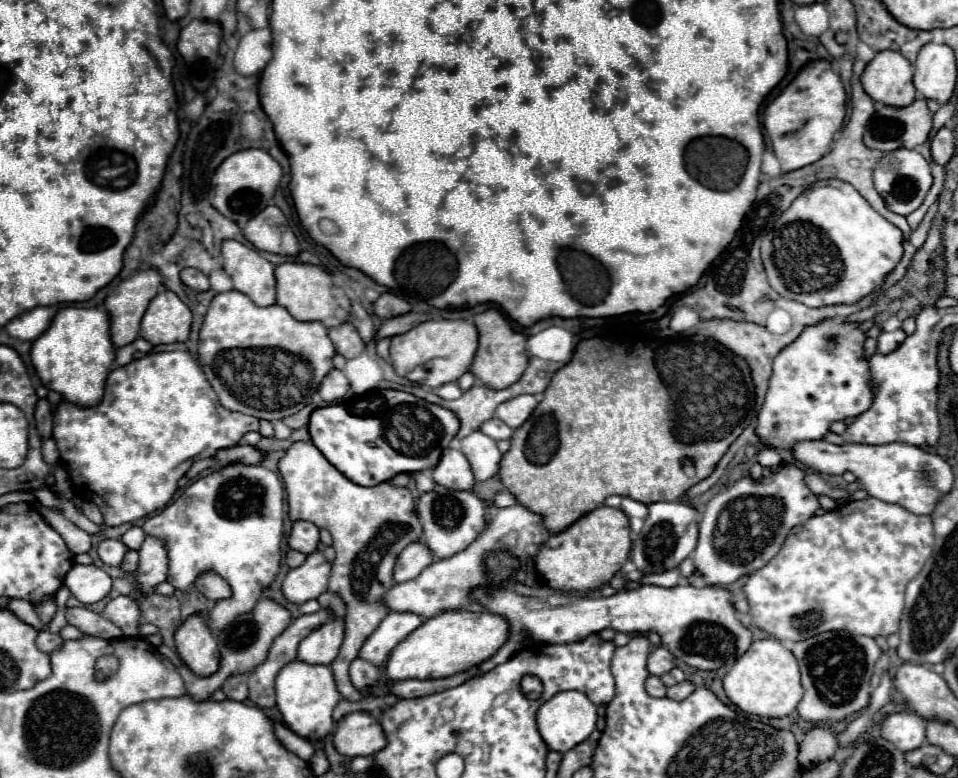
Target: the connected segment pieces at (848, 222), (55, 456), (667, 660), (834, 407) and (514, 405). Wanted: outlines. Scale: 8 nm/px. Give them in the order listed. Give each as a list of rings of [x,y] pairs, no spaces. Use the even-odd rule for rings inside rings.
[[[837,179],[817,181],[773,223],[763,235],[761,257],[765,263],[769,285],[783,297],[799,301],[807,307],[823,305],[853,305],[865,295],[879,289],[887,275],[903,257],[903,233],[899,227],[883,219],[853,185]]]
[[[53,439],[43,441],[43,457],[45,457],[47,465],[51,465],[51,467],[57,465],[57,461],[59,461],[59,453],[57,453],[57,447],[55,447],[55,441],[53,441]]]
[[[657,647],[649,655],[649,659],[647,659],[647,671],[649,671],[649,675],[661,677],[663,673],[667,673],[673,667],[675,667],[675,659],[673,659],[673,655],[665,647]]]
[[[837,319],[805,327],[773,361],[773,375],[757,417],[757,435],[765,437],[775,449],[787,449],[803,439],[823,439],[833,421],[867,411],[873,393],[867,359],[861,353],[863,341],[865,333],[857,325],[845,325]]]
[[[533,395],[513,397],[513,399],[509,399],[497,407],[495,417],[501,419],[503,423],[507,423],[511,429],[517,429],[529,419],[529,415],[537,407],[537,403],[539,403],[539,399]]]

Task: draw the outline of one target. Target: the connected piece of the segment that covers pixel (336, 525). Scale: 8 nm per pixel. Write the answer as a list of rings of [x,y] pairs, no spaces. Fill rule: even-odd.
[[[311,441],[293,443],[279,461],[289,501],[291,521],[311,521],[319,529],[327,529],[333,537],[337,559],[333,563],[329,593],[337,593],[345,605],[345,637],[337,659],[331,663],[337,691],[347,701],[361,701],[363,695],[353,689],[349,679],[349,665],[357,657],[365,639],[377,629],[381,619],[389,613],[381,607],[381,593],[393,587],[393,567],[397,555],[409,545],[421,541],[421,521],[415,513],[415,501],[405,487],[381,483],[375,487],[361,487],[339,473]]]

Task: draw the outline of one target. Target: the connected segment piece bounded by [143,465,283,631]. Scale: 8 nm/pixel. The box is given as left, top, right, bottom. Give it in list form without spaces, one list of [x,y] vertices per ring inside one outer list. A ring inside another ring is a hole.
[[[227,465],[219,471],[195,479],[175,501],[171,501],[165,509],[155,513],[143,523],[145,535],[157,537],[167,547],[169,557],[169,573],[167,581],[177,591],[189,591],[195,587],[195,581],[199,575],[215,571],[221,575],[233,589],[233,599],[219,601],[215,609],[211,609],[211,615],[207,617],[207,625],[211,631],[221,631],[227,625],[231,625],[241,613],[249,613],[255,607],[255,601],[261,599],[261,593],[265,587],[269,587],[281,565],[281,537],[283,537],[283,483],[277,473],[261,467],[261,465]],[[233,481],[243,481],[245,499],[233,501],[225,499],[223,487]]]

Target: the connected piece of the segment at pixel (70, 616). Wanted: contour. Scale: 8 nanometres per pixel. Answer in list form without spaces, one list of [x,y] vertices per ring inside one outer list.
[[[73,607],[67,609],[67,623],[79,627],[83,633],[99,639],[121,639],[123,633],[103,615],[97,615],[85,607]]]

